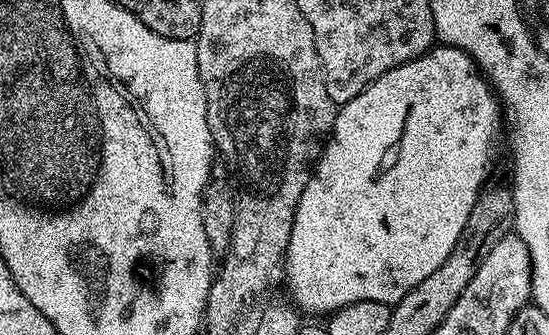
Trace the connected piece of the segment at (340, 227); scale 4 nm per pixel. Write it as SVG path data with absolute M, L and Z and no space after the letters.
M445 44L435 45L416 60L384 72L384 76L368 84L368 88L364 88L360 96L339 106L330 136L323 145L322 155L318 157L304 188L304 196L300 196L300 204L296 208L292 236L288 240L284 259L286 286L290 289L289 301L299 311L307 310L310 314L329 316L334 311L357 302L396 303L412 288L416 288L420 280L428 280L428 276L432 276L432 272L436 272L436 268L440 268L440 264L448 260L452 248L456 248L456 240L460 240L460 232L464 232L464 224L468 224L468 216L472 216L472 208L487 185L486 169L494 162L494 137L502 130L502 118L504 122L498 95L486 75L474 65L472 56L468 56L460 48Z

